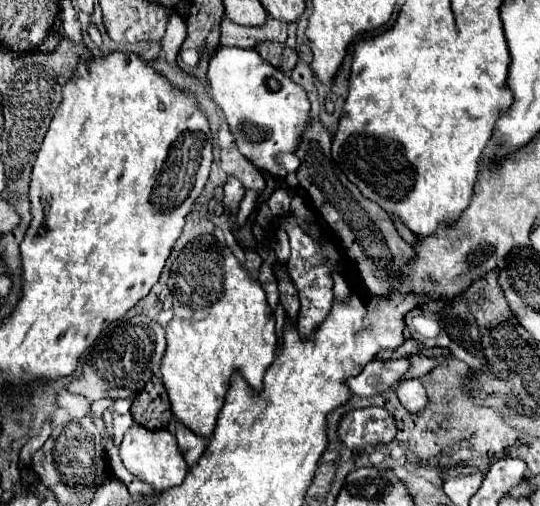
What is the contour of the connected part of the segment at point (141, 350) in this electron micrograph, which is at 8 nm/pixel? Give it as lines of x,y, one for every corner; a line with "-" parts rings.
135,315
127,321
115,323
115,327
109,327
103,331
103,335
97,339
97,345
91,347
89,355
83,361
83,375
79,379
73,379
69,383
69,393
83,395
89,401
97,401
103,397
109,399
127,399
133,397
143,389
143,383
147,383
155,373
159,373
161,357
165,351
165,329
145,317

